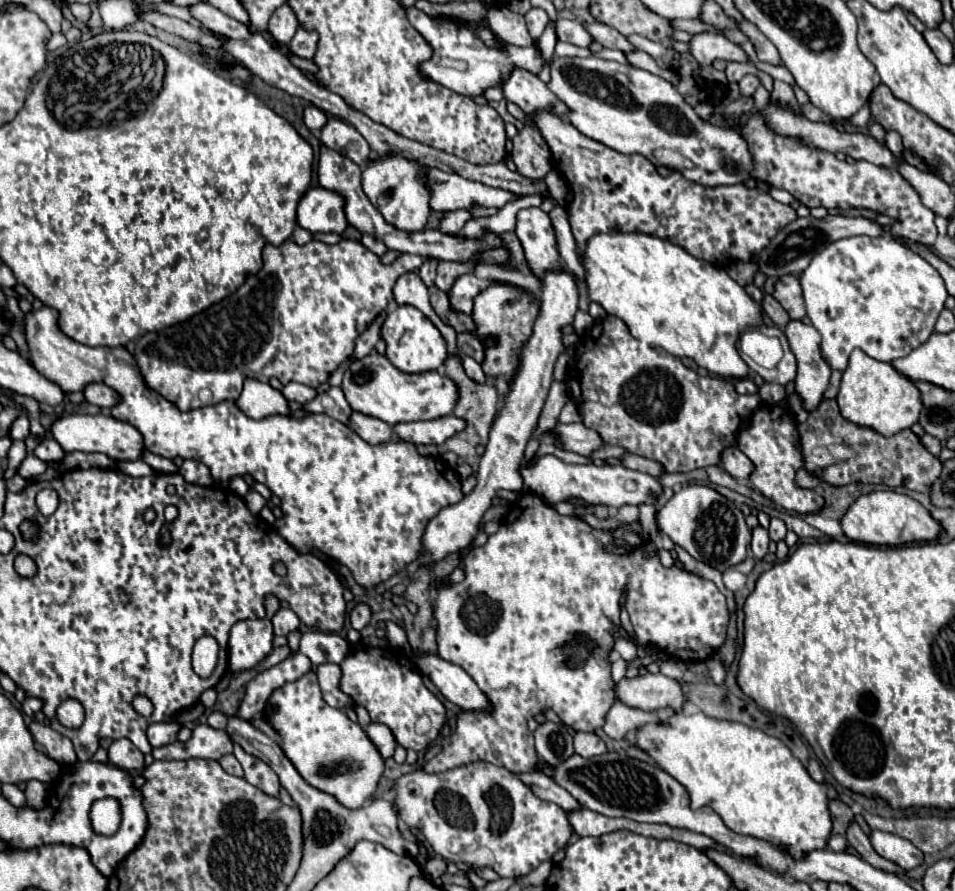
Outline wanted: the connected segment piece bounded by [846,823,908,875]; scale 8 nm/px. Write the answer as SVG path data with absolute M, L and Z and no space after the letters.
M852 823L852 827L850 827L848 833L846 833L846 839L848 839L850 845L860 853L860 857L866 859L872 867L882 869L882 871L886 871L886 873L894 873L894 875L906 875L906 873L908 873L908 871L900 869L896 863L892 863L892 861L880 857L880 855L874 851L870 839L864 835L864 831L858 827L858 823Z

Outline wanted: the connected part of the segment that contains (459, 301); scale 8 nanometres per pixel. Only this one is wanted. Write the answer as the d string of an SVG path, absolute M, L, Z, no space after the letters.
M462 275L454 287L450 289L450 303L456 311L464 311L470 315L472 311L472 299L486 289L488 285L492 285L492 281L480 281L474 275Z

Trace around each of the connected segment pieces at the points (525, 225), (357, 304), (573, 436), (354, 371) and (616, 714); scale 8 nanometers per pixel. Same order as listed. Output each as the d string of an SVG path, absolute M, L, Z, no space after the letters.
M528 207L518 211L516 235L536 277L542 277L548 269L562 269L550 217L540 207Z
M286 239L282 245L266 243L262 259L264 267L258 275L248 277L230 297L180 325L142 335L136 341L134 359L144 383L180 411L198 409L202 405L198 399L200 389L212 391L212 403L236 399L246 377L258 381L270 381L276 377L282 383L296 381L310 387L326 383L330 373L354 353L356 337L376 319L378 313L384 313L388 297L392 299L394 281L426 261L422 255L404 253L396 263L382 265L380 257L358 241L340 241L336 245L310 241L306 245L296 245L292 239Z
M558 423L554 431L560 435L562 449L574 451L586 457L590 457L594 451L598 451L604 445L604 439L594 429L588 429L582 423L570 423L570 425Z
M372 353L350 365L342 379L342 391L350 407L358 413L396 425L402 421L424 421L438 419L452 413L452 403L456 403L456 387L452 381L438 371L428 371L420 375L410 375L396 369L384 355Z
M616 701L612 705L612 709L606 715L606 725L604 725L604 733L612 739L624 739L630 731L634 731L636 727L644 725L644 723L662 723L666 721L670 715L674 715L676 711L666 707L666 709L656 709L656 711L640 711L640 709L632 709L622 705L620 701Z

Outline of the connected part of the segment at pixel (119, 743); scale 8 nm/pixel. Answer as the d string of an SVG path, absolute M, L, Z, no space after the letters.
M116 739L108 747L108 761L118 769L144 769L144 755L132 745L130 739Z

